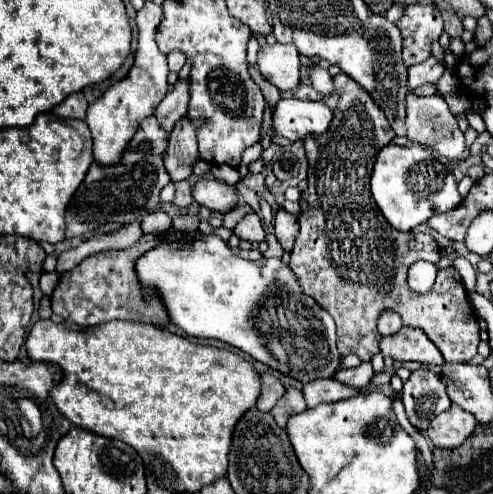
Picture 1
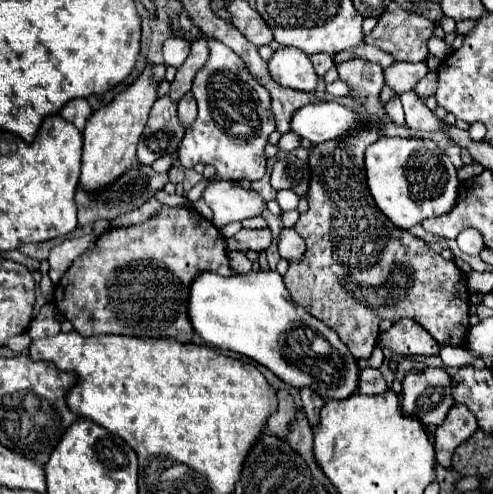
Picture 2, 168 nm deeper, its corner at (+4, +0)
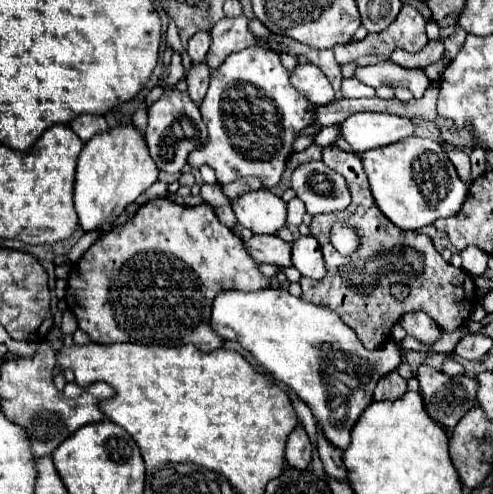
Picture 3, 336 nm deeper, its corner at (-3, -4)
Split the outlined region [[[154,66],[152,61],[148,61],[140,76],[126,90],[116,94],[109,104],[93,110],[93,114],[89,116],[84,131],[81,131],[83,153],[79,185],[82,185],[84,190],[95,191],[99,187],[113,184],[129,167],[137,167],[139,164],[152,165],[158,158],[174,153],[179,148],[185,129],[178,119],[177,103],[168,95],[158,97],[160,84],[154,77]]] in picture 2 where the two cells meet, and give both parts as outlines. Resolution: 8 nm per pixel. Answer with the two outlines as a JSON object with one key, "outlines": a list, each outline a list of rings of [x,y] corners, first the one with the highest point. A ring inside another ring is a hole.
{"outlines":[[[[148,61],[144,70],[140,72],[140,76],[126,90],[116,94],[114,100],[109,102],[109,104],[93,110],[93,114],[89,116],[84,131],[81,131],[83,134],[83,153],[79,185],[82,185],[84,190],[95,191],[99,187],[113,184],[129,167],[139,166],[137,145],[144,127],[146,127],[150,109],[159,98],[158,87],[160,84],[156,77],[154,77],[154,66],[155,64],[152,61]]],[[[168,95],[160,96],[150,109],[137,145],[138,163],[152,165],[158,158],[176,152],[184,133],[178,119],[177,103]]]]}

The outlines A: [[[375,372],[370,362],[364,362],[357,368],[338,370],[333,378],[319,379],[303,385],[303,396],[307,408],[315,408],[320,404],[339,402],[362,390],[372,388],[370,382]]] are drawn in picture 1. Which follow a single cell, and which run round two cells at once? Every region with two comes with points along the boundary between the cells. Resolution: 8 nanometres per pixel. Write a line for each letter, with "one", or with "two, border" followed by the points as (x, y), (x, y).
A: two, border (333, 378), (347, 384), (361, 390)

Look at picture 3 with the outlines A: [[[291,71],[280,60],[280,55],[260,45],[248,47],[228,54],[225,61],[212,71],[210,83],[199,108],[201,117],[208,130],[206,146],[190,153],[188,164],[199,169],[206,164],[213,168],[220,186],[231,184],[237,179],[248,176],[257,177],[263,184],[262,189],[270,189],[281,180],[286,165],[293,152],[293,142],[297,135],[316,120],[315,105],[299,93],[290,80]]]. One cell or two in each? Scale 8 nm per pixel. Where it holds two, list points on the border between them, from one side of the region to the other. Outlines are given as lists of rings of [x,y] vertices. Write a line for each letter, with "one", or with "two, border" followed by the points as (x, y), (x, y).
A: one

